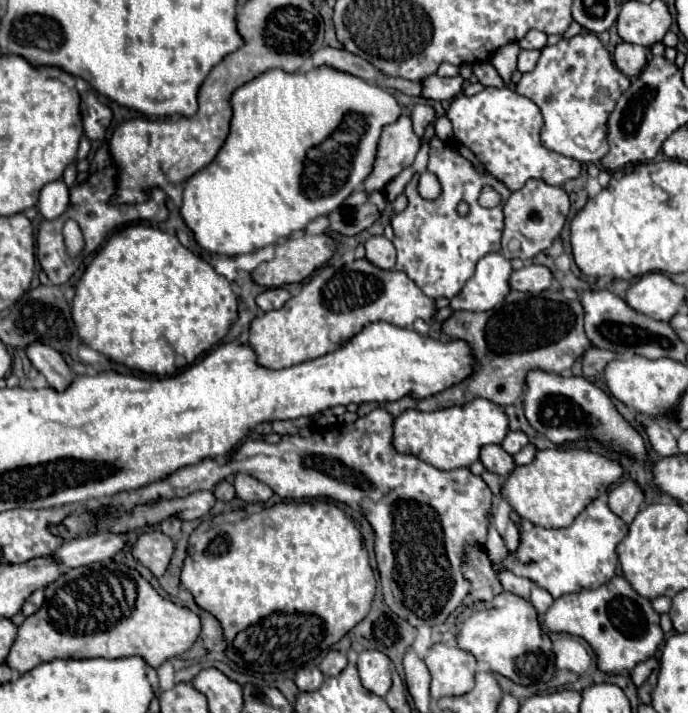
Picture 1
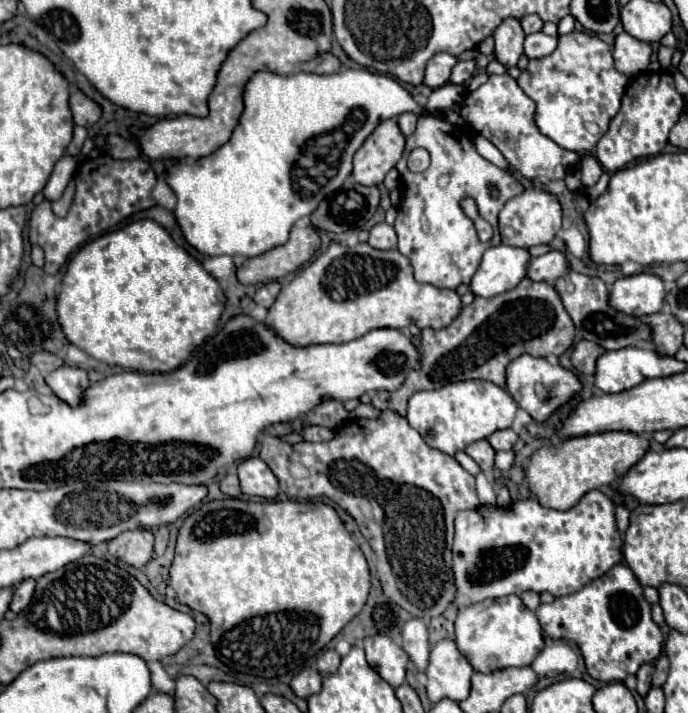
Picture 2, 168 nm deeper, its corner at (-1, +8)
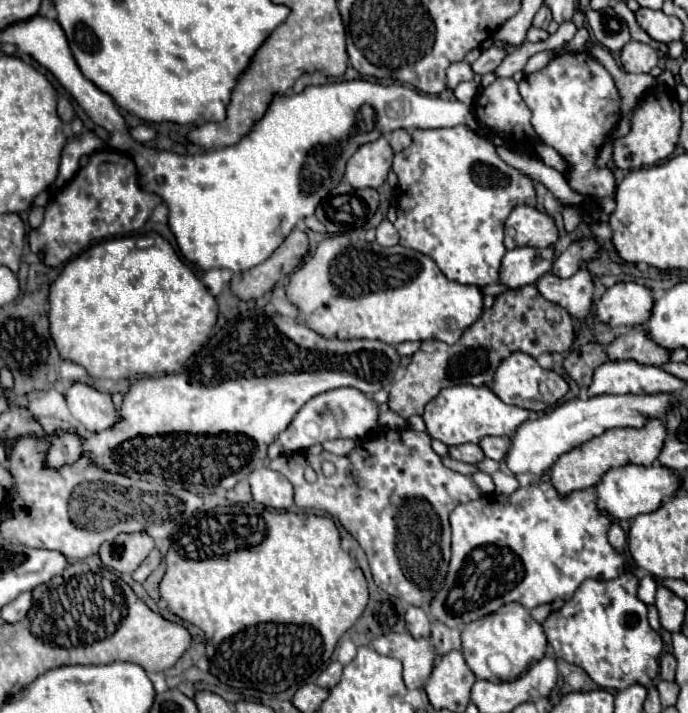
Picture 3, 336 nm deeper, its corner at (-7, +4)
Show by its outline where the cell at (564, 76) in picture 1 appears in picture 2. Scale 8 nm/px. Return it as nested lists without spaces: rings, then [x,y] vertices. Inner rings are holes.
[[[579,31],[561,35],[557,49],[547,57],[531,59],[517,79],[519,87],[537,105],[535,123],[539,131],[559,147],[575,153],[589,153],[597,145],[609,119],[619,111],[627,81],[629,79],[615,69],[609,45],[597,35]]]

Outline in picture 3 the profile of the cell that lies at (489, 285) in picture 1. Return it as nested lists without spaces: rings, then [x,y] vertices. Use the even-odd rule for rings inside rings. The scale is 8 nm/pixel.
[[[517,247],[513,251],[507,251],[499,269],[499,283],[511,291],[535,283],[539,277],[551,271],[553,259],[553,247]]]

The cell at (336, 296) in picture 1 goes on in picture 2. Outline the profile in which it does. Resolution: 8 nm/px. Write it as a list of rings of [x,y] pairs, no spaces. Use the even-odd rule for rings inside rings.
[[[331,241],[325,253],[319,253],[309,267],[297,273],[287,285],[281,287],[281,293],[267,315],[267,327],[277,331],[279,337],[297,347],[307,347],[315,343],[347,343],[371,329],[405,329],[415,323],[419,329],[445,329],[461,313],[463,303],[457,291],[439,289],[435,285],[417,283],[413,277],[413,265],[397,249],[379,251],[369,243],[357,243],[349,247],[345,243]]]

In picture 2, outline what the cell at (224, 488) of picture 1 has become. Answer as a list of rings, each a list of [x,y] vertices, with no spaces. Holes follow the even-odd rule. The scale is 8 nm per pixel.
[[[225,475],[221,481],[219,481],[219,487],[225,495],[229,497],[239,497],[241,495],[241,487],[239,487],[239,479],[237,475]]]

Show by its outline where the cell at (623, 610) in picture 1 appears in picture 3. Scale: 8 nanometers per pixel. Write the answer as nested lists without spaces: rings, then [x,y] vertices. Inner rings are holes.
[[[623,573],[611,581],[585,581],[581,589],[567,601],[559,611],[553,611],[545,623],[545,635],[549,645],[555,651],[555,657],[561,657],[569,663],[575,663],[585,669],[585,673],[603,689],[627,689],[631,685],[653,685],[659,673],[659,659],[663,653],[663,639],[657,631],[651,629],[647,619],[647,605],[637,597],[639,577],[633,573]]]

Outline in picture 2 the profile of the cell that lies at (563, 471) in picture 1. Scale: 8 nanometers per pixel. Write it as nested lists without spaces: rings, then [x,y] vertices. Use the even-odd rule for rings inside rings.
[[[609,431],[597,435],[585,435],[575,439],[565,439],[553,447],[541,447],[533,453],[531,463],[525,467],[531,493],[541,501],[541,505],[551,509],[571,509],[587,491],[599,489],[617,481],[643,453],[647,453],[649,441],[637,433],[629,431]]]

